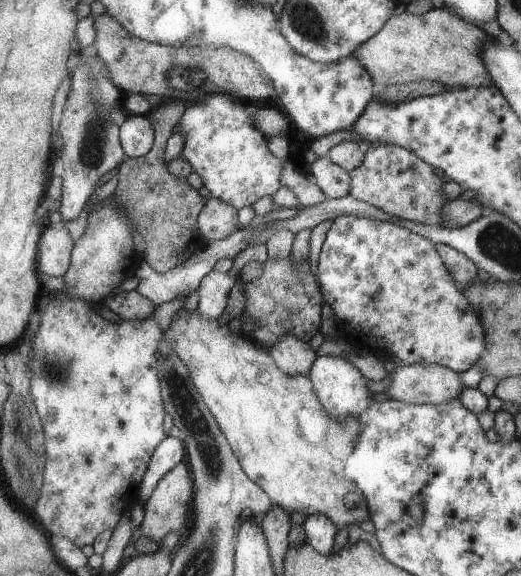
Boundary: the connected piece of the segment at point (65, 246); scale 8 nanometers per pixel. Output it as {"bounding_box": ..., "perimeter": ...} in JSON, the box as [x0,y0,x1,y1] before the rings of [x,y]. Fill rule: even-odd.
{"bounding_box":[37,225,74,278],"perimeter":[[[47,225],[45,233],[41,235],[37,271],[44,278],[63,277],[70,267],[74,245],[65,226],[53,228]]]}

